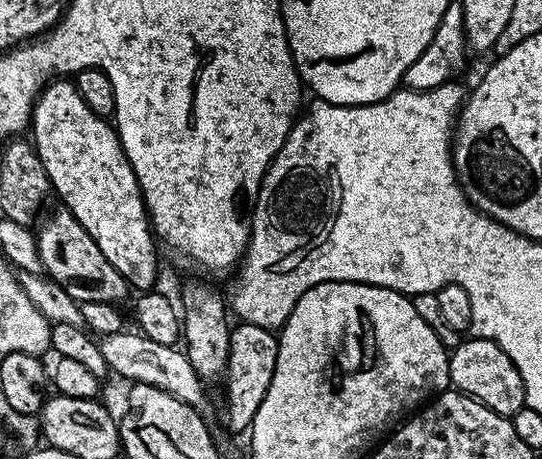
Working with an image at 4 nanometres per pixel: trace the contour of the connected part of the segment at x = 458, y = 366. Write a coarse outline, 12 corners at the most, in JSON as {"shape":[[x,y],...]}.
{"shape":[[473,336],[449,351],[450,386],[492,412],[526,405],[516,364]]}

